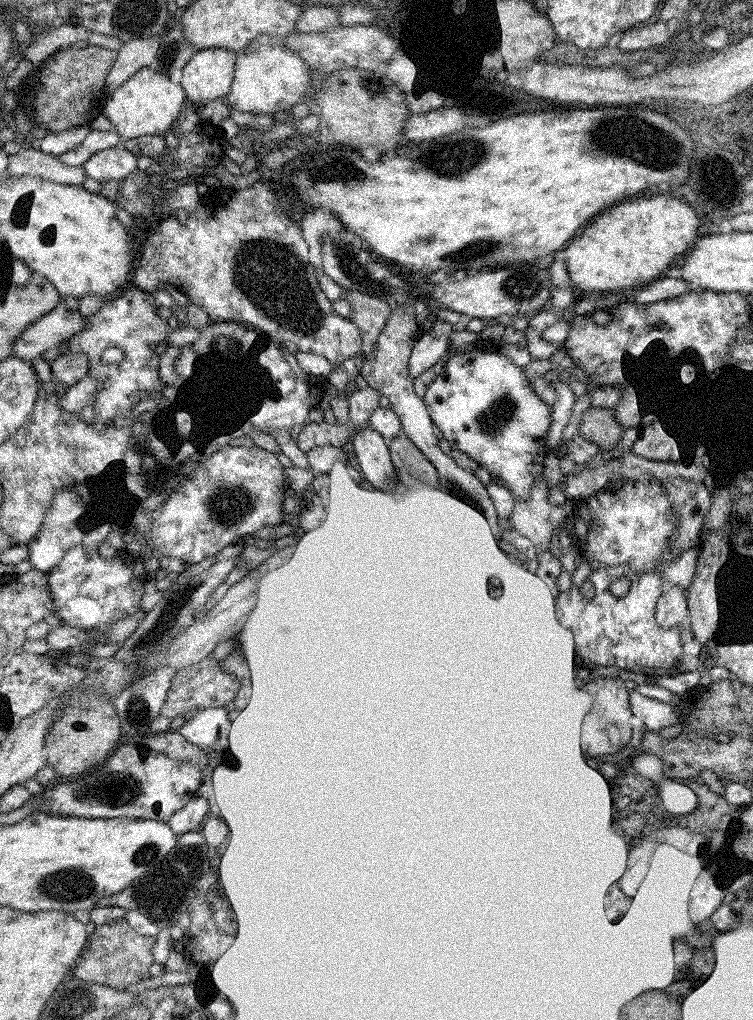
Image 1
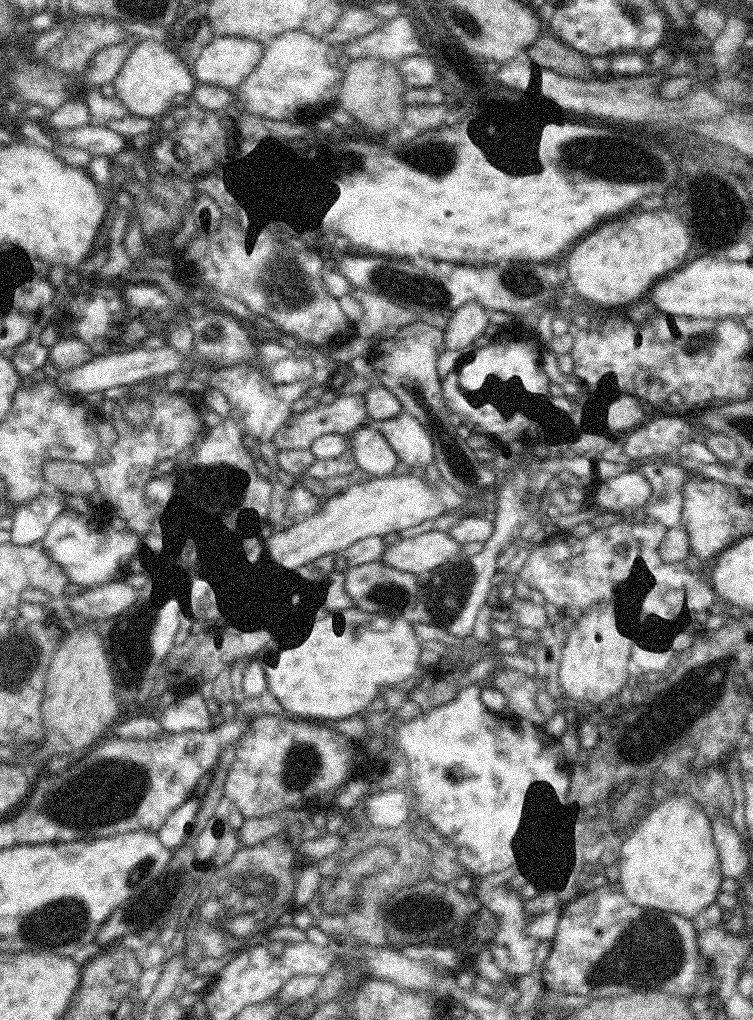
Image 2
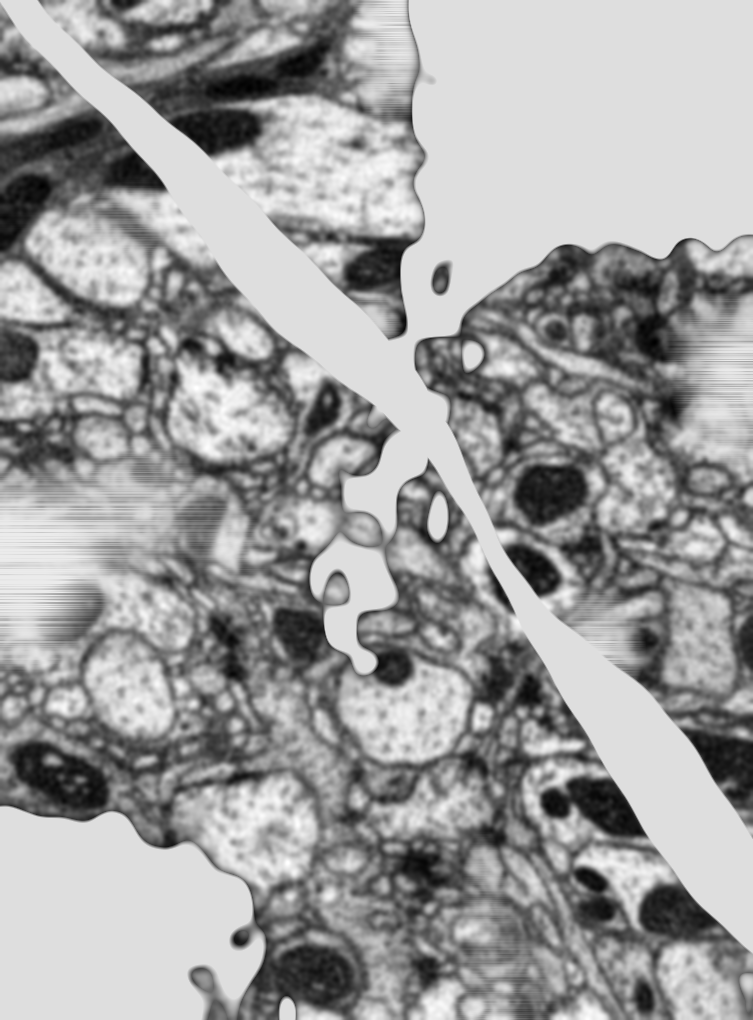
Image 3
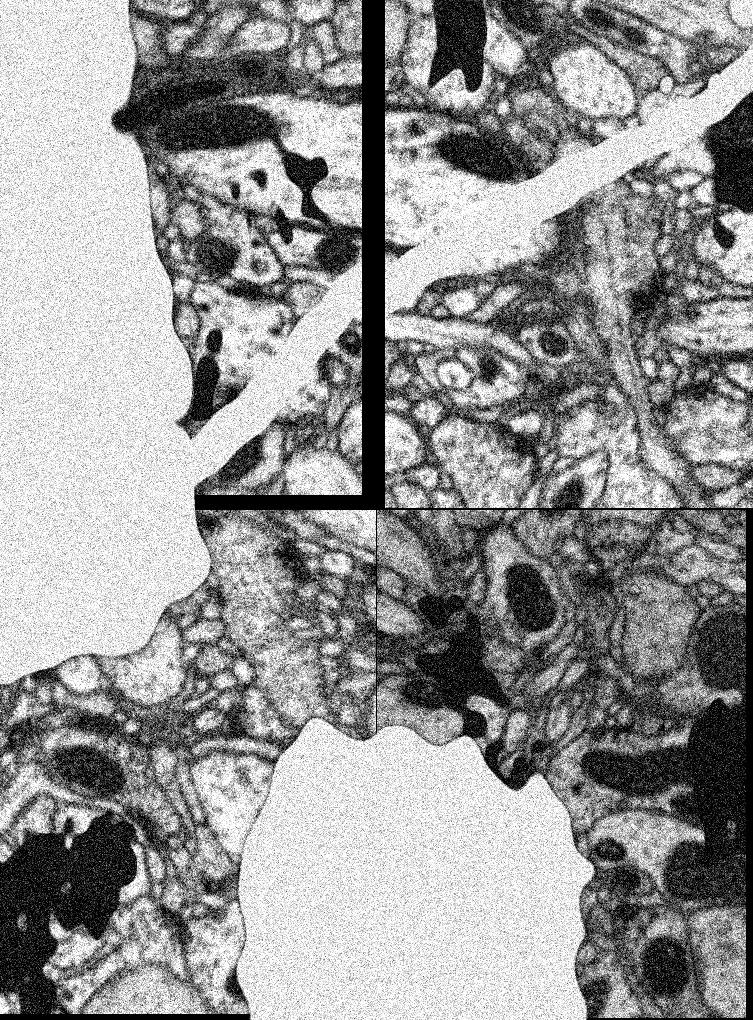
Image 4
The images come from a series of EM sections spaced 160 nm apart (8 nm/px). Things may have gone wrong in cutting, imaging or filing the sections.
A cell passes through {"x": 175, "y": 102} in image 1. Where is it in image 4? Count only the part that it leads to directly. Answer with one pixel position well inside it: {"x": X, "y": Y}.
{"x": 590, "y": 83}

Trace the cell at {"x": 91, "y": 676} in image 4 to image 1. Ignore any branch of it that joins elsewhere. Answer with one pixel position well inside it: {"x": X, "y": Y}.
{"x": 654, "y": 715}

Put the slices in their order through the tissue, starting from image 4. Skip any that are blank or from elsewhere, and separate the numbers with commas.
4, 3, 2, 1

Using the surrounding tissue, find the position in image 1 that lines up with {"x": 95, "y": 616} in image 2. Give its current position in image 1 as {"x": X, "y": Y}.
{"x": 106, "y": 643}

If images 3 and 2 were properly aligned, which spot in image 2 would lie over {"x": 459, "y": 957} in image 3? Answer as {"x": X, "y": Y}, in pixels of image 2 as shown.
{"x": 277, "y": 911}

